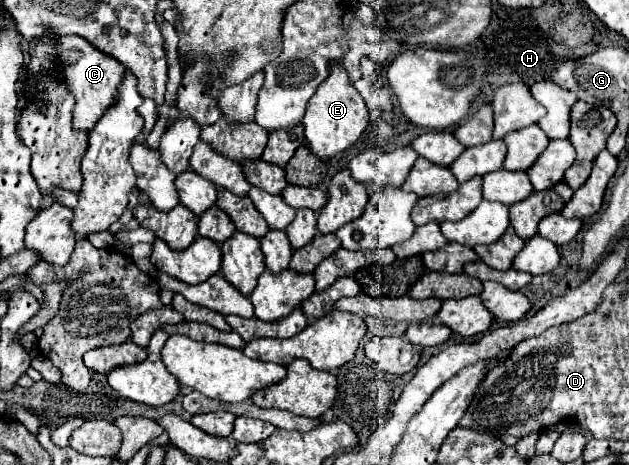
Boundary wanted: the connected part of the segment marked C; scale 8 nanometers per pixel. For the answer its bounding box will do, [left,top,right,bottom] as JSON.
[53,36,125,132]

